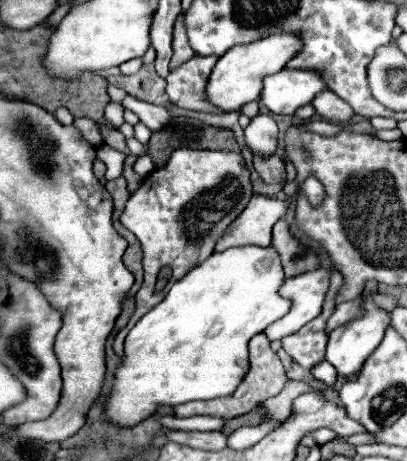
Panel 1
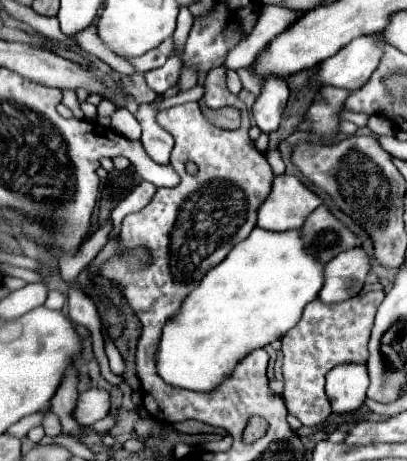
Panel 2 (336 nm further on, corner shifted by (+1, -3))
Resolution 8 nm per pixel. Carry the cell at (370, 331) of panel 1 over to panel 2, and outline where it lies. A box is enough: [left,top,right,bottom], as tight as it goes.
[327,363,369,413]

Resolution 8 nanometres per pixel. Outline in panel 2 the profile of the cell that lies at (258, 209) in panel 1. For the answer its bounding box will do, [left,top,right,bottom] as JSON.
[257,175,321,231]

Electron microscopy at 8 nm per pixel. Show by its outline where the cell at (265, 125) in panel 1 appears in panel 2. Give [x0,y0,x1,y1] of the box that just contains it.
[253,79,289,135]

